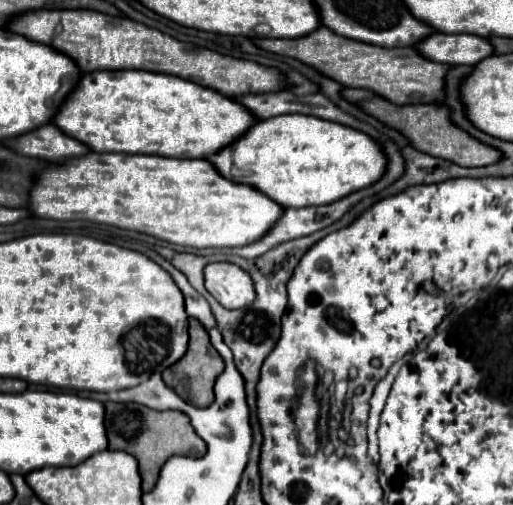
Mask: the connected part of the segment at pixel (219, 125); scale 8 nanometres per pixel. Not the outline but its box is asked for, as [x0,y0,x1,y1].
[54,71,256,159]

